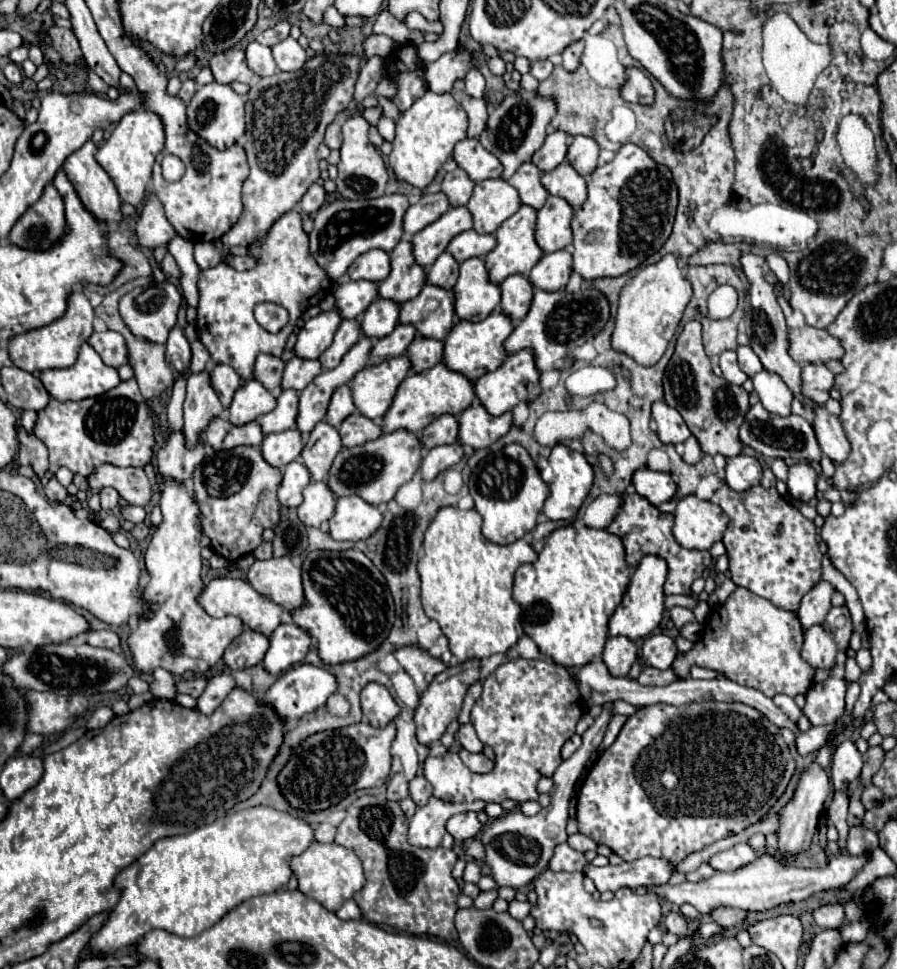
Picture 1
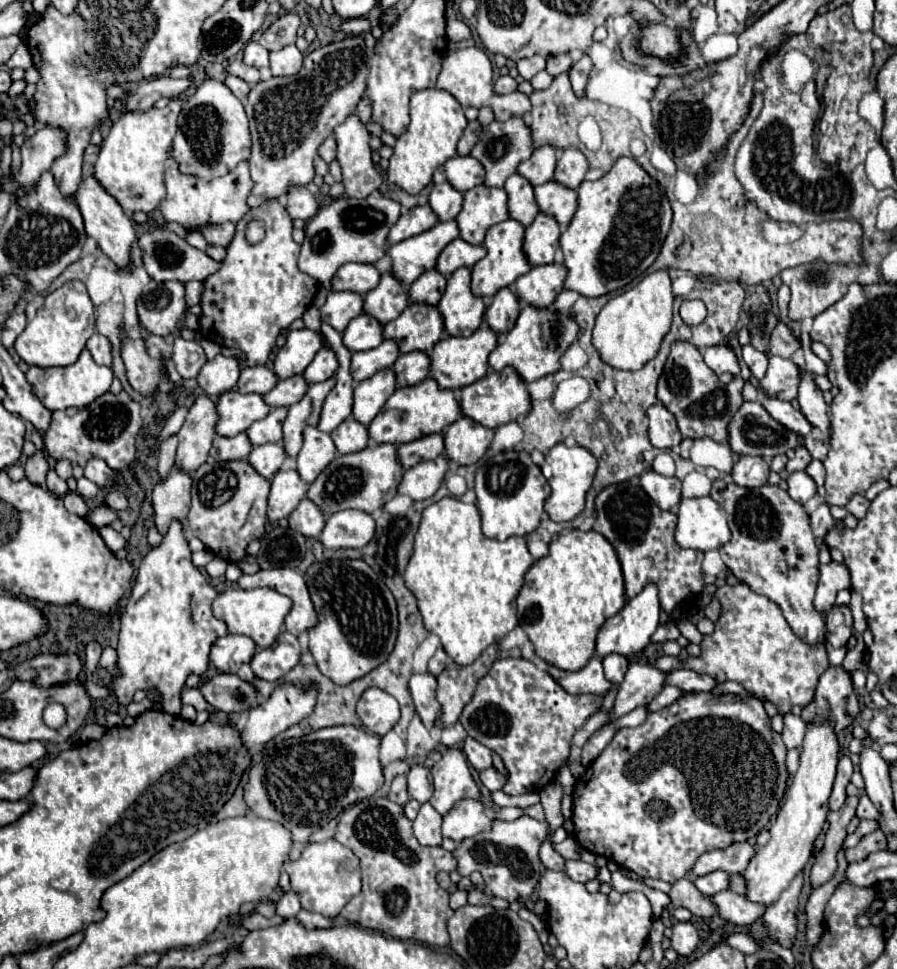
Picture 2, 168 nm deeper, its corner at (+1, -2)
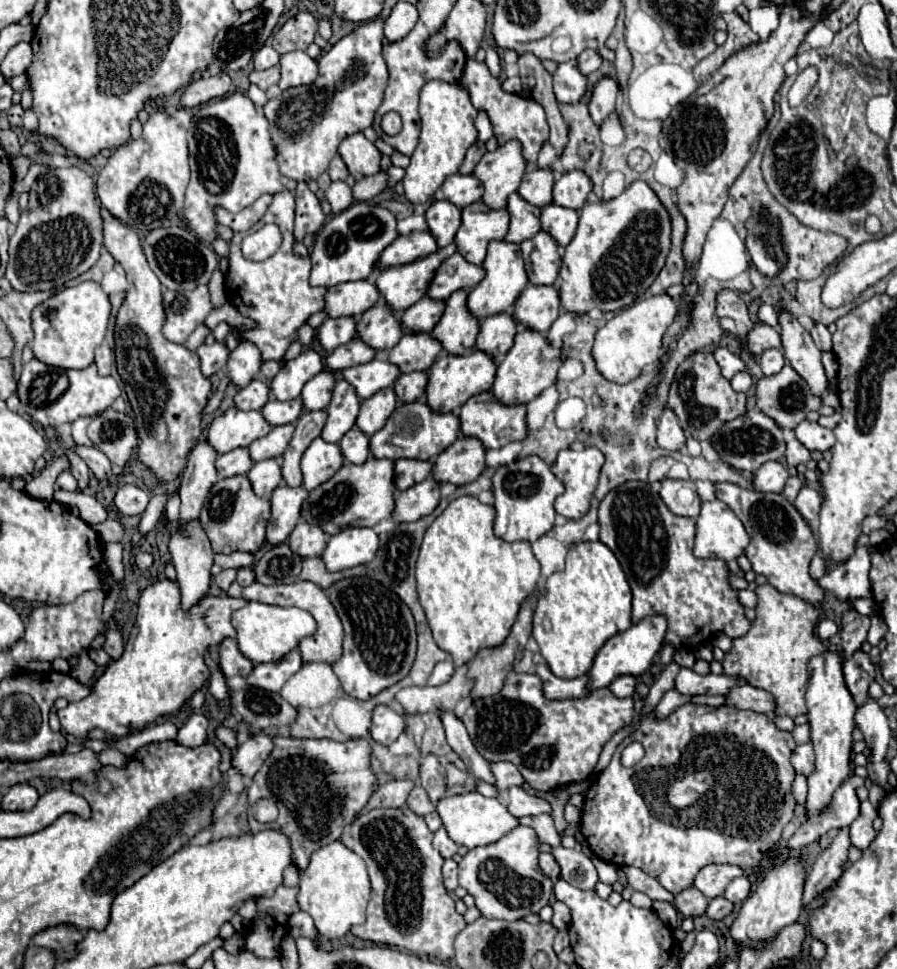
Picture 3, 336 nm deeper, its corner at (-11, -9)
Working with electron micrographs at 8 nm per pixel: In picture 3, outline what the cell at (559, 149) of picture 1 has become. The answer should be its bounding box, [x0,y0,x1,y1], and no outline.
[517,168,553,208]

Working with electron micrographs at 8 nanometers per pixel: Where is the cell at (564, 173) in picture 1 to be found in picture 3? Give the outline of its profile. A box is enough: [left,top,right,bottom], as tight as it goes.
[541,206,579,246]

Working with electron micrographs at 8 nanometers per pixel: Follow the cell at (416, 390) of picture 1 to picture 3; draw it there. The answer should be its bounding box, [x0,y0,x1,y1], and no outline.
[369,402,459,460]

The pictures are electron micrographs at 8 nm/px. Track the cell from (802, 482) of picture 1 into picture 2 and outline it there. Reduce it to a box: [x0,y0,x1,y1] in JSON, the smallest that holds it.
[787,471,815,503]

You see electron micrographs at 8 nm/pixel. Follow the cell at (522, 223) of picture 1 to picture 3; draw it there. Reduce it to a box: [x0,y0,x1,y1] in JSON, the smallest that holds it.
[467,240,529,320]

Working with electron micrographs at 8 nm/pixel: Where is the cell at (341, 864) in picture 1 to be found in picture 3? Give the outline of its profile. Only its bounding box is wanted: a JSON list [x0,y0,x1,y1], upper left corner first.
[297,842,371,940]

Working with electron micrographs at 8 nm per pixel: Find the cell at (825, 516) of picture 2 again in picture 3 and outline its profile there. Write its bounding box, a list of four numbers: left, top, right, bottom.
[809,554,825,580]

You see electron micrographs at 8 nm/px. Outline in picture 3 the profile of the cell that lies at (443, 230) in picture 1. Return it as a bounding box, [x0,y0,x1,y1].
[375,244,455,312]

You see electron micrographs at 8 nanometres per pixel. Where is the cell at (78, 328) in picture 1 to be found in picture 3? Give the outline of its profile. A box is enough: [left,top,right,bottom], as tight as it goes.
[31,280,111,368]

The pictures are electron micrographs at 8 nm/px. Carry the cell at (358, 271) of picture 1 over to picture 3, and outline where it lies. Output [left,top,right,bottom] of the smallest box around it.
[325,280,381,318]

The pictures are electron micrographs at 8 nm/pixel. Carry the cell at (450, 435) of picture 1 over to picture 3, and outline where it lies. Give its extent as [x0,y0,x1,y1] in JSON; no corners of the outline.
[393,460,431,490]

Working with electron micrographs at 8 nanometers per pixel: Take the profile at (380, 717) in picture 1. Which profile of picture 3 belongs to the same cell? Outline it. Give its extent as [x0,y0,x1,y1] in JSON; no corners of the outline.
[371,704,405,746]

